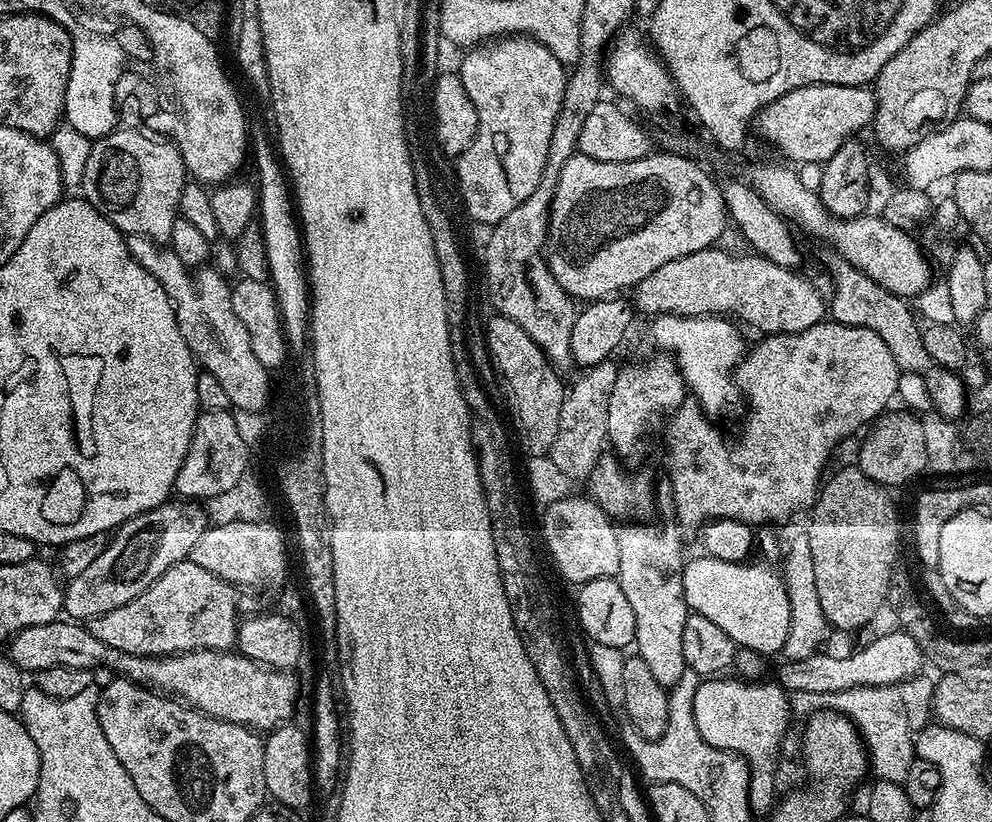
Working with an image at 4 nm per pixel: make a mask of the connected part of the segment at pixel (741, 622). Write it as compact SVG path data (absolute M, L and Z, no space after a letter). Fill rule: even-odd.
M700 554L697 560L689 559L684 566L684 600L692 612L702 614L702 618L710 618L710 622L726 630L740 648L749 648L761 658L769 658L782 652L790 634L790 601L781 573L776 568L772 569L766 561L755 560L742 564L722 562L707 554Z

